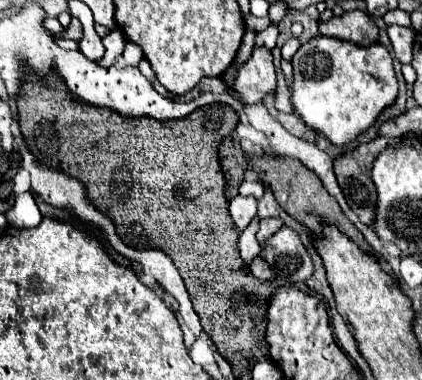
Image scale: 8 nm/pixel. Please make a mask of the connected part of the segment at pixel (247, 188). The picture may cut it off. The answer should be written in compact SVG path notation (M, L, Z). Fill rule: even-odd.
M243 181L239 187L239 193L259 199L259 197L263 197L263 185L259 181Z

